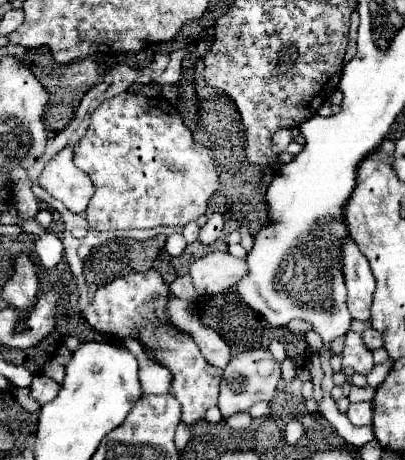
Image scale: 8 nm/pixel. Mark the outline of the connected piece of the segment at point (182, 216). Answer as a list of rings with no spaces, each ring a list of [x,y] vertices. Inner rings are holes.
[[[125,92],[105,100],[91,114],[91,124],[73,152],[75,166],[83,170],[95,186],[95,194],[87,206],[87,222],[93,230],[111,232],[155,226],[185,226],[205,214],[211,198],[219,190],[219,174],[213,166],[209,148],[195,144],[191,130],[183,124],[177,109],[161,98],[146,98]]]

